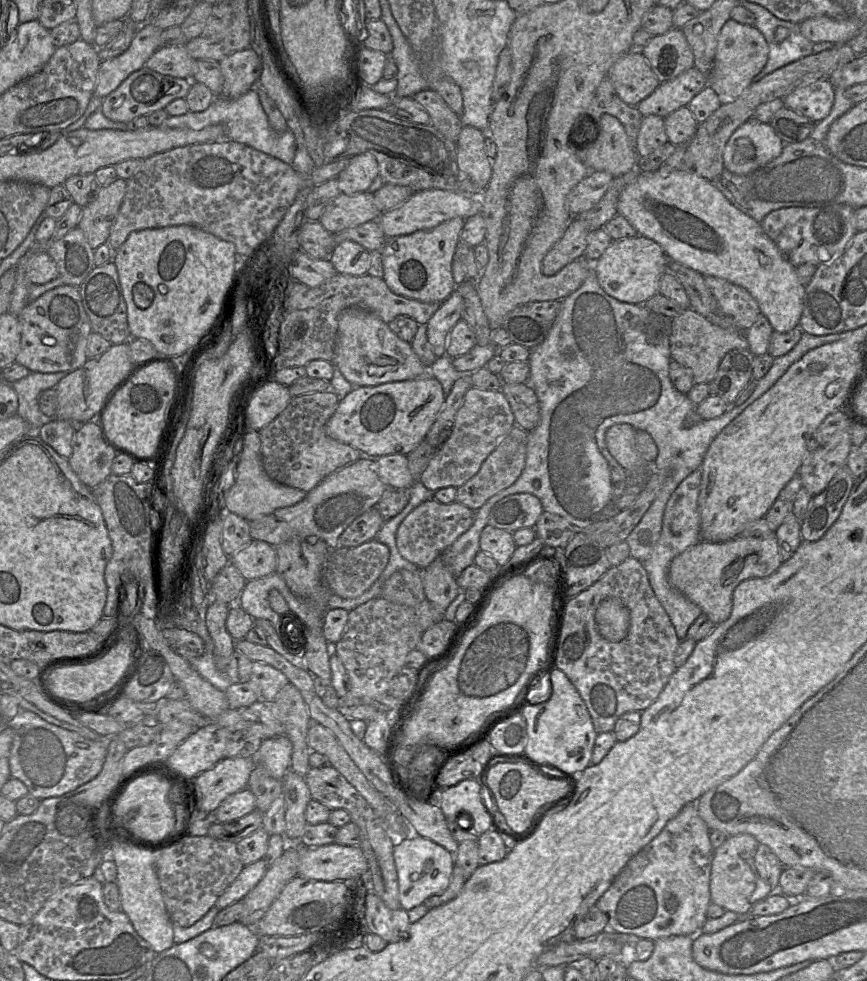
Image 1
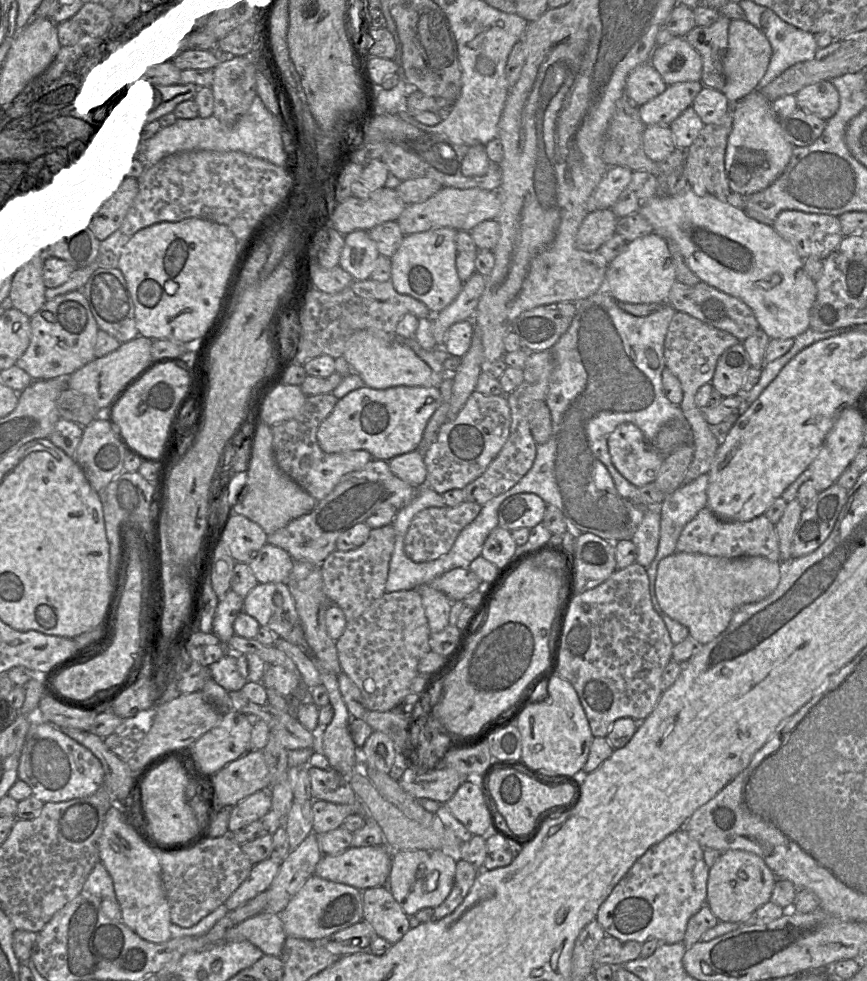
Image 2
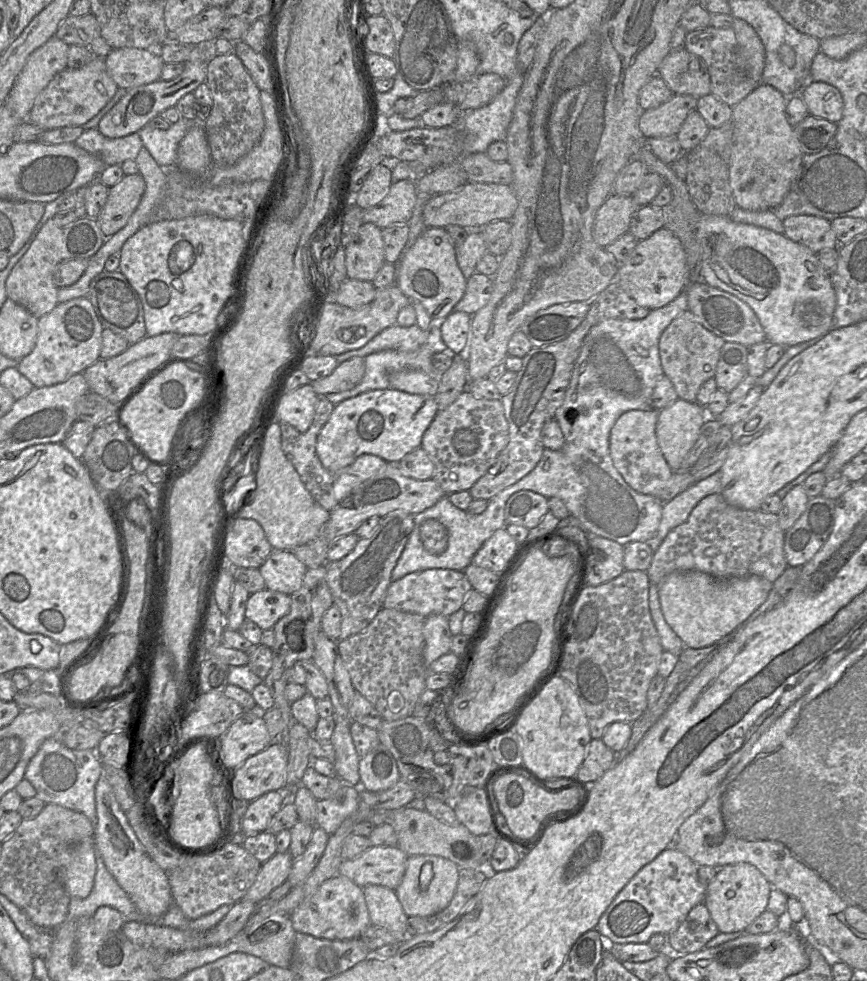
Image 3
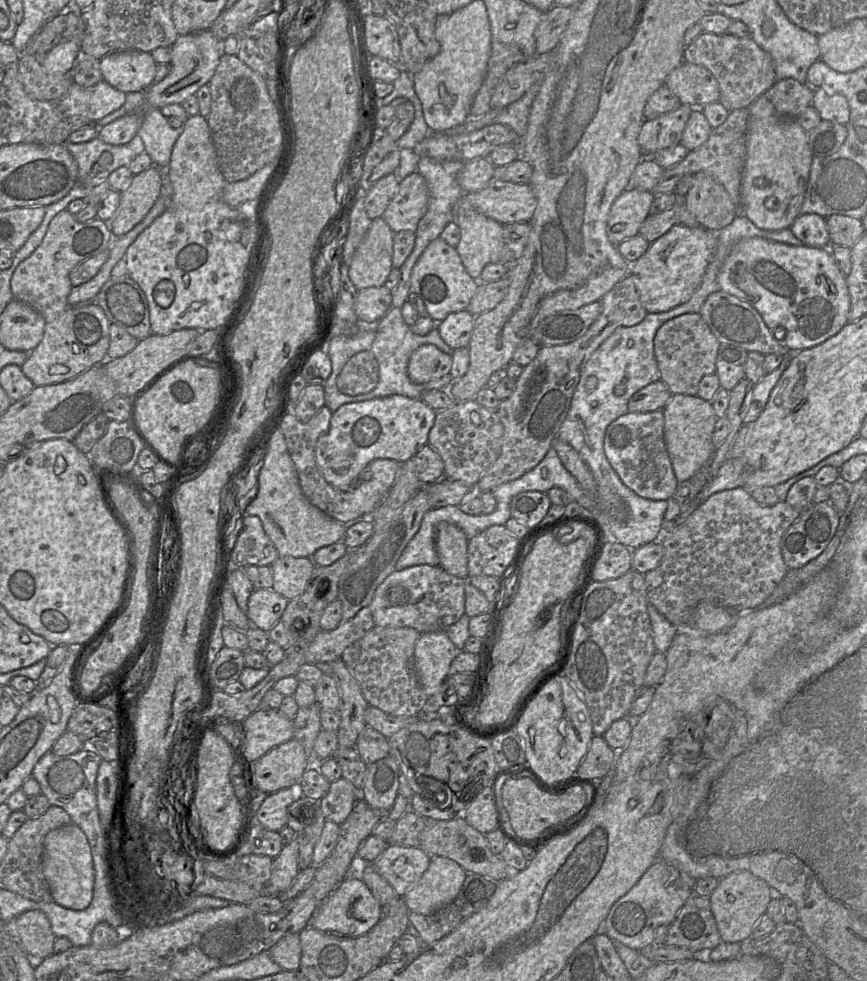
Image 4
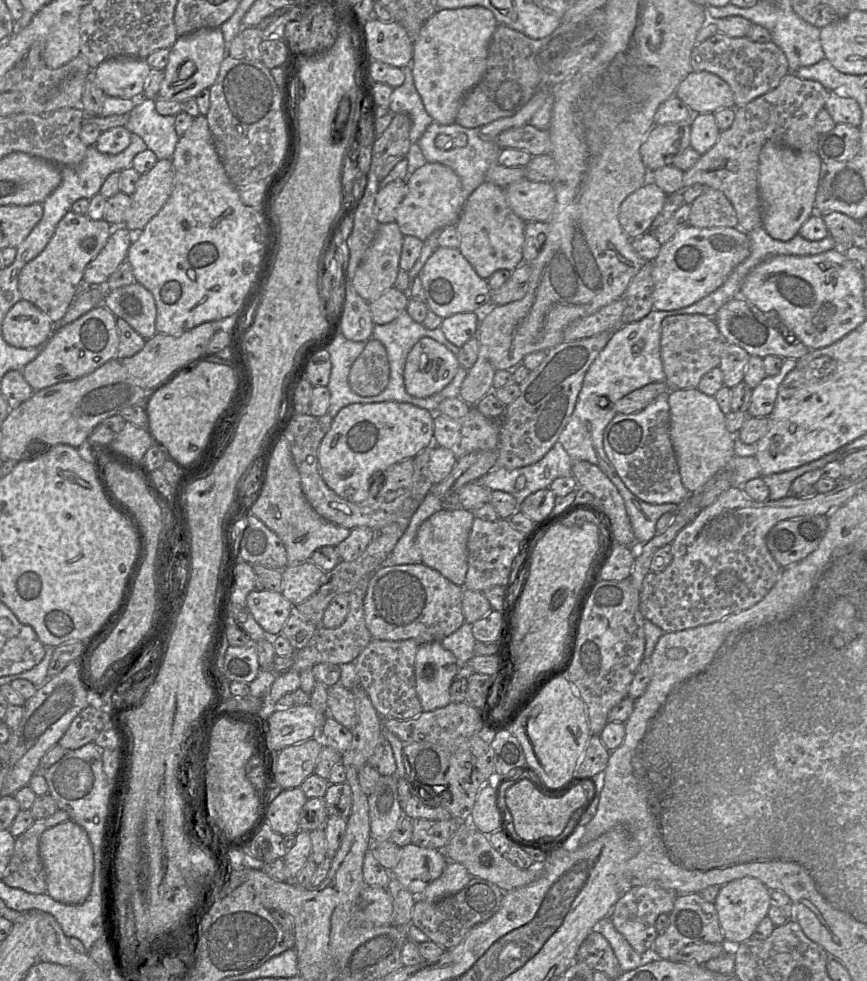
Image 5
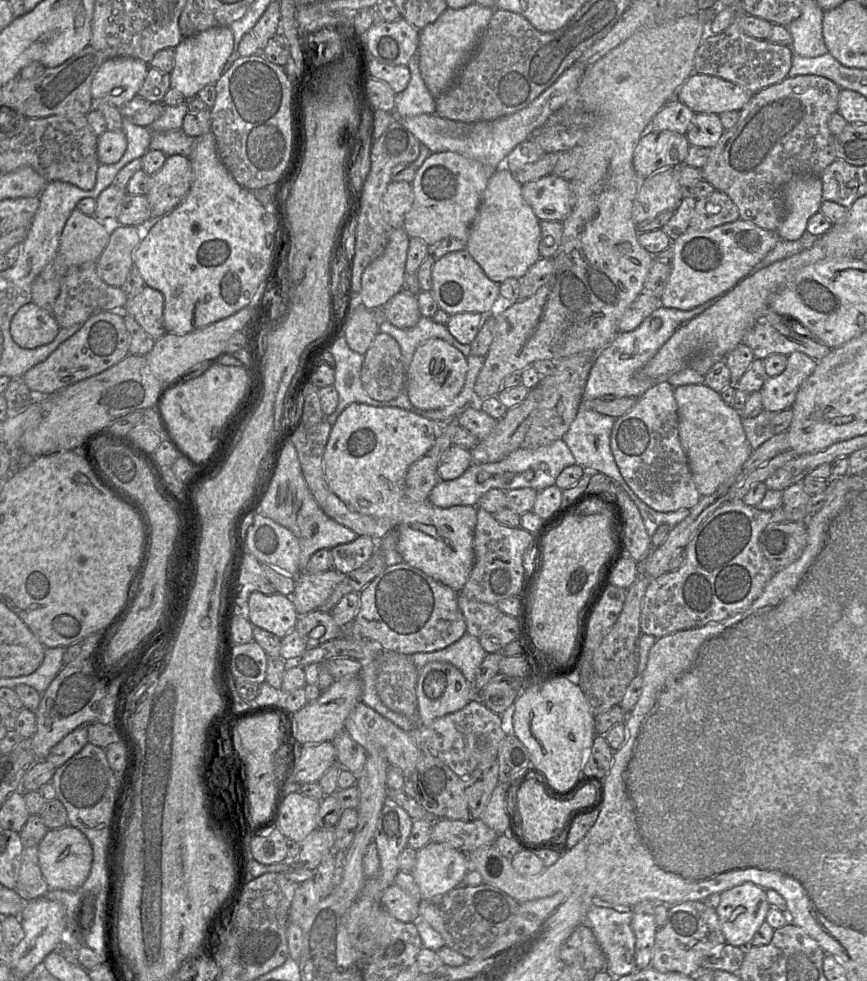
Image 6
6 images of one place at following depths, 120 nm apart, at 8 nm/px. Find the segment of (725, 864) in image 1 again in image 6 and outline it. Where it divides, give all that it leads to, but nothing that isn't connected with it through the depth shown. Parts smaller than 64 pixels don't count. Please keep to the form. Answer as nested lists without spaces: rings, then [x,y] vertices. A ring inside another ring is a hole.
[[[746,882],[722,892],[716,911],[726,942],[736,947],[750,945],[770,908],[766,890],[753,883]]]

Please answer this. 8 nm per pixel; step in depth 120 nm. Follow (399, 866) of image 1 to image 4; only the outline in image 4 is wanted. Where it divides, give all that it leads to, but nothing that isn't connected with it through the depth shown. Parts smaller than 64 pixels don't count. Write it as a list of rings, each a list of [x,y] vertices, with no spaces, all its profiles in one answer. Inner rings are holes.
[[[431,856],[428,869],[403,896],[410,912],[430,915],[452,903],[458,896],[467,872],[454,860]]]

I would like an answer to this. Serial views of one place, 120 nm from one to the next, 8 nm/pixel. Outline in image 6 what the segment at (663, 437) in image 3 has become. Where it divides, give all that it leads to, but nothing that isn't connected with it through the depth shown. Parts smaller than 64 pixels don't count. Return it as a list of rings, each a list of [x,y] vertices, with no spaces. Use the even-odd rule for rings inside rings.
[[[705,384],[679,386],[674,389],[678,406],[678,431],[690,471],[698,492],[711,495],[730,477],[742,469],[752,453],[747,441],[742,418],[732,407],[727,406],[721,395]]]

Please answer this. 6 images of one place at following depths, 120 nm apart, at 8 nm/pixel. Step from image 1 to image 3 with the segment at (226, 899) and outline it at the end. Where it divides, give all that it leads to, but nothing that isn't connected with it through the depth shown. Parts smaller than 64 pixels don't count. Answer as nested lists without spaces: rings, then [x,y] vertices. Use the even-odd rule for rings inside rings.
[[[277,852],[269,860],[262,863],[254,884],[240,901],[259,903],[275,888],[282,885],[288,878],[293,858],[290,853]]]

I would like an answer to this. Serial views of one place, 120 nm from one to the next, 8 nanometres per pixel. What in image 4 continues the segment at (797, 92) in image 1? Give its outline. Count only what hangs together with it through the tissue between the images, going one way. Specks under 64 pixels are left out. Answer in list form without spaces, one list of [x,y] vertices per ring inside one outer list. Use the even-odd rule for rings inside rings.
[[[814,89],[812,106],[816,108],[822,120],[845,125],[849,121],[850,108],[845,96],[831,89]]]

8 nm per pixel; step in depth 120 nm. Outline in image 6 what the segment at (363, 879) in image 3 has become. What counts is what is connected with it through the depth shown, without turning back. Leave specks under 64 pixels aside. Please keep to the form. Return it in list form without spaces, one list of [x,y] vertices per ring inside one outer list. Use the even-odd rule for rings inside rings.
[[[430,842],[424,848],[417,850],[416,865],[411,875],[419,887],[422,900],[426,900],[462,885],[469,870],[470,864],[464,852],[445,843]]]

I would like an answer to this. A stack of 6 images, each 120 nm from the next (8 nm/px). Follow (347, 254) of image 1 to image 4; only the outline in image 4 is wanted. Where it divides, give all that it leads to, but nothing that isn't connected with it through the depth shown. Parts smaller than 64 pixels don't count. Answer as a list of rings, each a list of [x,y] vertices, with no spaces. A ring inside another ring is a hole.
[[[384,219],[372,220],[349,264],[349,277],[358,290],[385,283],[393,267],[393,235]]]

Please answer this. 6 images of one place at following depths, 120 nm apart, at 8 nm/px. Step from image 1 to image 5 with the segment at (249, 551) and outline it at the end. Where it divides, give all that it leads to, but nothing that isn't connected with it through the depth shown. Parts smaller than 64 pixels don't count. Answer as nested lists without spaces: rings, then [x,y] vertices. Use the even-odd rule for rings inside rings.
[[[311,560],[288,565],[282,571],[282,595],[293,606],[312,596],[323,583],[325,572]]]

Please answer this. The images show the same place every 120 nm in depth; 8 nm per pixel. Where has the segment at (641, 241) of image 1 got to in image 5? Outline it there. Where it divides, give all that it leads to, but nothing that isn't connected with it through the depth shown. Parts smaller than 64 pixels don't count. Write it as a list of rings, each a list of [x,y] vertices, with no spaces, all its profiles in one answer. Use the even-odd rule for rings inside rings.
[[[688,225],[676,232],[652,260],[654,310],[690,306],[719,288],[750,254],[748,233],[736,227],[698,228]]]

